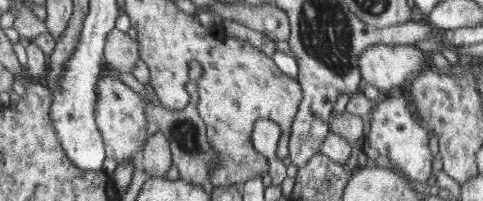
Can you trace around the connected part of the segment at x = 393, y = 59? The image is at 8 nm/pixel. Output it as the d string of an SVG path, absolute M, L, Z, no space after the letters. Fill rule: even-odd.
M371 45L359 57L363 80L376 86L383 96L399 84L408 84L427 67L427 52L413 45Z

